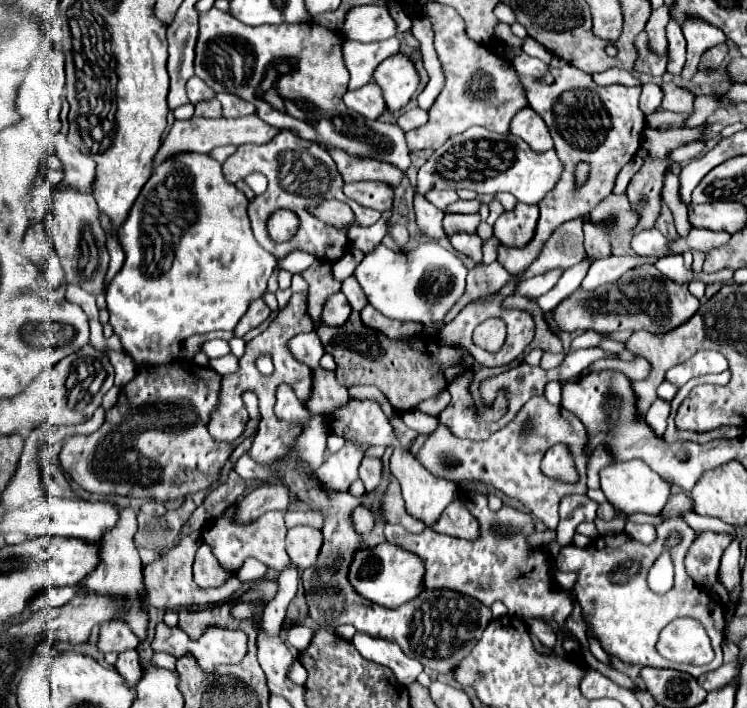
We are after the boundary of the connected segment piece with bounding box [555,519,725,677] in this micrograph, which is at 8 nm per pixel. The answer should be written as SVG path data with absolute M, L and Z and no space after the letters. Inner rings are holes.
M671 519L671 521L663 521L661 525L657 525L657 541L651 545L641 545L635 539L631 539L627 533L617 533L609 537L599 537L585 549L575 547L575 545L567 545L561 549L555 563L559 571L577 573L577 581L573 585L575 601L583 609L585 625L591 627L593 637L601 643L601 647L609 655L629 665L669 667L669 669L689 673L693 677L699 677L705 671L713 671L721 667L723 663L721 643L723 643L723 627L725 627L723 607L721 603L711 599L703 589L699 589L691 581L691 577L687 577L685 565L683 565L683 557L693 539L695 539L695 531L683 519ZM673 533L681 537L681 541L675 547L671 547L671 559L675 565L675 583L673 583L673 589L669 589L663 595L657 595L647 587L645 577L655 557L659 555L659 551L665 549L665 541ZM677 617L693 617L705 627L711 639L713 651L715 651L715 659L709 665L703 665L703 667L677 665L677 663L671 663L659 657L659 653L655 653L655 641L661 629Z

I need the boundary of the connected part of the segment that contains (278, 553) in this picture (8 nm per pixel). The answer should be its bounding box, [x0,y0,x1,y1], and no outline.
[201,505,291,574]

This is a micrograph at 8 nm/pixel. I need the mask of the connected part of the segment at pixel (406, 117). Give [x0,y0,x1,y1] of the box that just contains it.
[397,107,427,131]

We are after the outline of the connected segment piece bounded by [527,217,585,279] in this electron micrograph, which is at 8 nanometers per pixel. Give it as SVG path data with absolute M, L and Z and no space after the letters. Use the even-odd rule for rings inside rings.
M573 219L563 223L547 241L543 247L539 259L535 259L535 265L527 269L527 279L531 275L539 275L551 269L569 269L583 261L585 249L583 249L583 219Z

